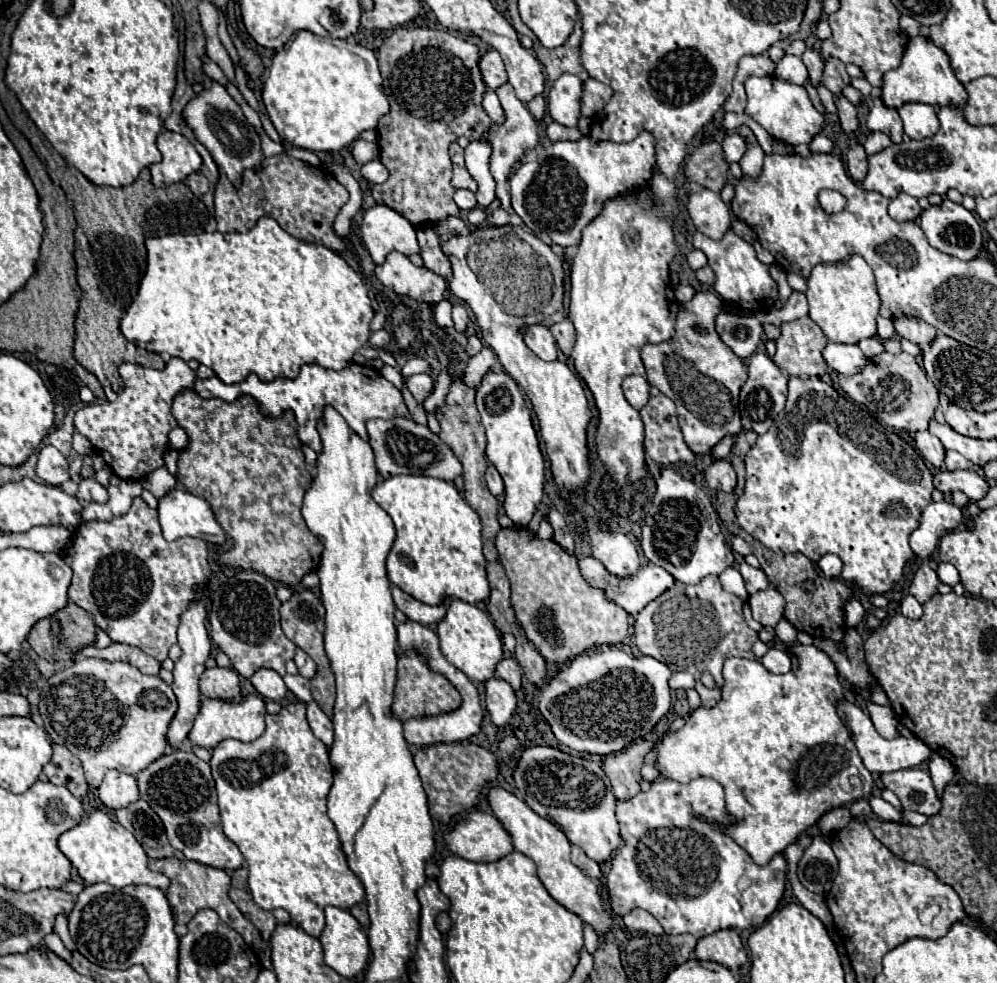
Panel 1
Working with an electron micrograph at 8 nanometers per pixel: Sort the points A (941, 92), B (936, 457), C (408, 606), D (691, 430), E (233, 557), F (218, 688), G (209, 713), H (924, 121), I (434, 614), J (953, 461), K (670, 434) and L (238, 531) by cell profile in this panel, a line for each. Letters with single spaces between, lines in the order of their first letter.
A
B
C I
D
E L
F
G
H
J
K

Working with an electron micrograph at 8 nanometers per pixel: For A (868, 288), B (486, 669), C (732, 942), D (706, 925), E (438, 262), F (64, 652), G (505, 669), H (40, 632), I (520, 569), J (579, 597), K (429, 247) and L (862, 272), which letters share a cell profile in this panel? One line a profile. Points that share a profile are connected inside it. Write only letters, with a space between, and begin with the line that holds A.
A L
B
C
D
E K
F H
G
I J

